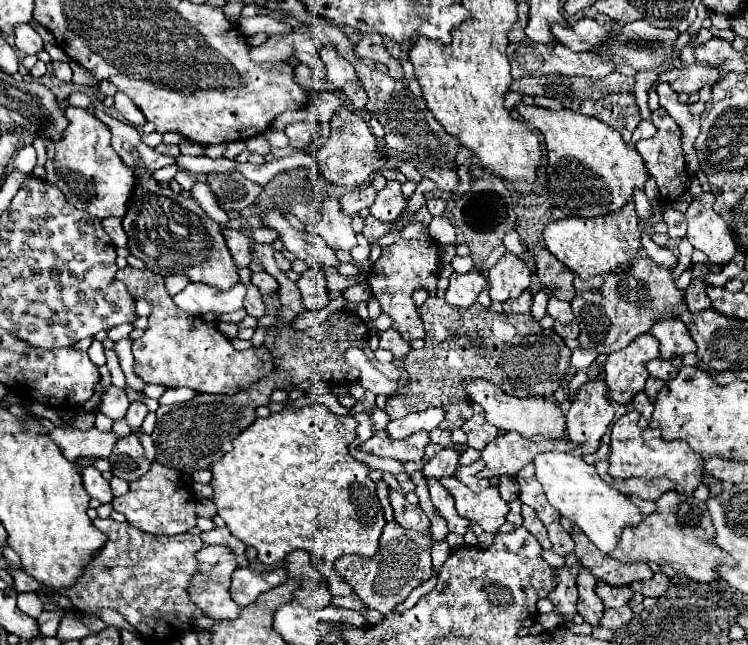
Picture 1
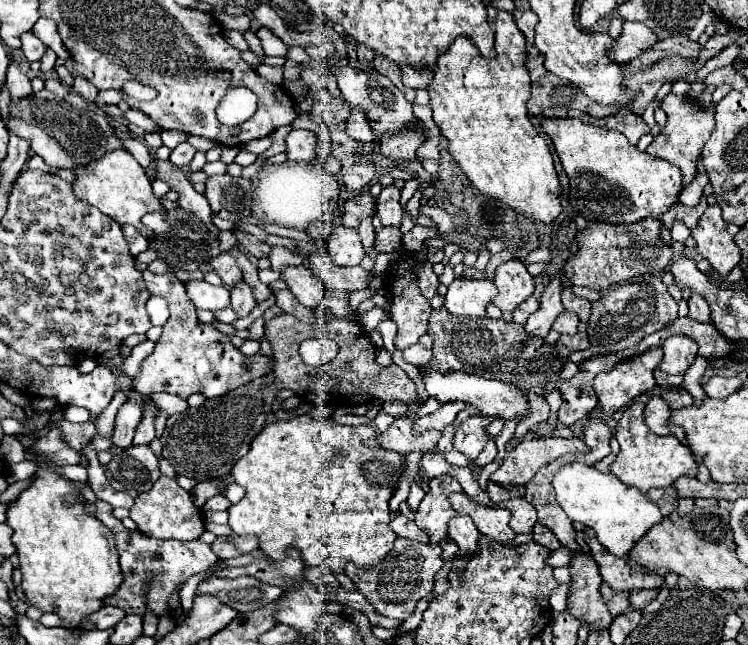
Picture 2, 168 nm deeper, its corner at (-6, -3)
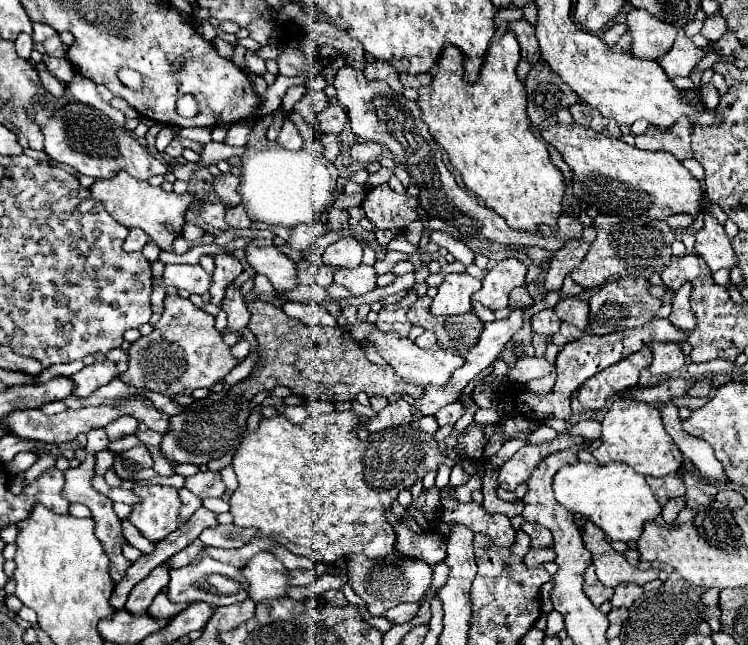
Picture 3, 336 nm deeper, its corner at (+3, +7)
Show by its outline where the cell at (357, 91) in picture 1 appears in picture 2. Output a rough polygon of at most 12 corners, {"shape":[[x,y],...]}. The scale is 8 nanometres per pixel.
{"shape":[[359,108],[347,118],[347,132],[361,142],[375,140]]}

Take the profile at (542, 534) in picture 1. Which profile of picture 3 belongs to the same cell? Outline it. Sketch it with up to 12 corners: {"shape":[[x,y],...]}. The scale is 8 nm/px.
{"shape":[[530,524],[522,530],[532,538],[536,548],[552,548],[550,530]]}

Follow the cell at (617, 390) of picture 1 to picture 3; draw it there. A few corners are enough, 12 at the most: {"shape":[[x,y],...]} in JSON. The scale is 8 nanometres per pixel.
{"shape":[[642,348],[578,388],[580,404],[602,410],[610,396],[636,386],[652,364]]}

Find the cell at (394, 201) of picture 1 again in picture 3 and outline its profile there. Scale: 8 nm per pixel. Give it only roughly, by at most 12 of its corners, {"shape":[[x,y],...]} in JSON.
{"shape":[[388,184],[370,188],[362,202],[380,230],[406,230],[420,218],[418,198]]}

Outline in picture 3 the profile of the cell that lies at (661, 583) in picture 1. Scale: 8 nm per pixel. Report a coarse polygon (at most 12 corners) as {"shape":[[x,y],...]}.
{"shape":[[622,584],[614,588],[612,608],[630,608],[642,594],[638,584]]}

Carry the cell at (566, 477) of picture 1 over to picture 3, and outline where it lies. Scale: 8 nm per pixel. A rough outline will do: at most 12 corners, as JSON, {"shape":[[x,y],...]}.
{"shape":[[622,462],[562,466],[556,500],[610,540],[662,512]]}

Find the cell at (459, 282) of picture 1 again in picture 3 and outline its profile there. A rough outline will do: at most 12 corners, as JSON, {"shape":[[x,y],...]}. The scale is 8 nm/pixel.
{"shape":[[450,274],[430,304],[434,316],[472,310],[470,296],[482,282],[470,274]]}

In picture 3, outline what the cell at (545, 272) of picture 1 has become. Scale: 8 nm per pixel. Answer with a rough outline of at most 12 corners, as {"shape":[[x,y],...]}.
{"shape":[[572,296],[562,298],[554,312],[562,322],[588,328],[588,304]]}

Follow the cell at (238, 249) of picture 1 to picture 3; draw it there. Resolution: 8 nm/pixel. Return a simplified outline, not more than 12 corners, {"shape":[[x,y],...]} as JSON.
{"shape":[[214,256],[212,304],[220,306],[226,286],[242,272],[238,258]]}

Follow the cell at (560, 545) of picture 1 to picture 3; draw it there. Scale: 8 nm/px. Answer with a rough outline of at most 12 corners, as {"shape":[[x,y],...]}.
{"shape":[[530,548],[524,564],[534,568],[554,560],[552,548]]}

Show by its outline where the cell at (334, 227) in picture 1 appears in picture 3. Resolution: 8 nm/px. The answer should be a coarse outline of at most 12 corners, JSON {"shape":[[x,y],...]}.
{"shape":[[340,238],[324,250],[322,262],[336,268],[362,264],[356,238]]}

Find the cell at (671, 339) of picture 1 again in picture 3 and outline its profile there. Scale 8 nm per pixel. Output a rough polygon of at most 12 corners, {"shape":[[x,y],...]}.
{"shape":[[652,342],[654,376],[674,374],[686,364],[676,342]]}

